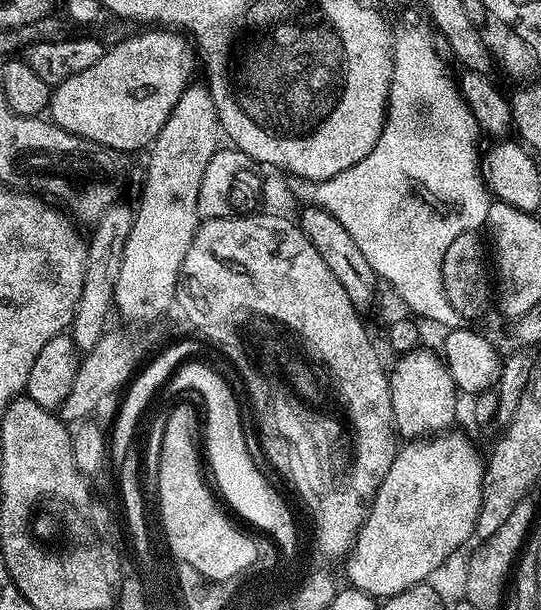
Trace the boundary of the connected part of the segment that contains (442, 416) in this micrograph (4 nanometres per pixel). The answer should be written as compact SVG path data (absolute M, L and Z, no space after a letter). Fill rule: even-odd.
M416 349L404 351L389 371L395 426L403 437L423 437L432 429L447 429L455 419L457 388L447 364L438 354ZM430 427L435 427L431 428ZM428 430L428 431L427 431Z

